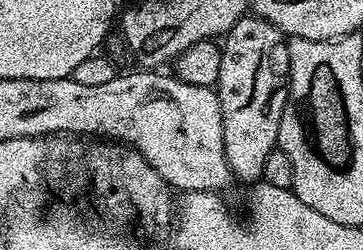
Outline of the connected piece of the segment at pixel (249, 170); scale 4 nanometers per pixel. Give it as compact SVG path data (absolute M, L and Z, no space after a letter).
M244 16L233 24L228 34L222 35L221 76L217 83L217 93L221 104L221 124L225 132L225 160L232 175L246 184L254 184L263 177L265 159L269 152L279 145L279 129L283 109L289 101L287 97L287 74L289 54L288 39L273 24L258 16Z

